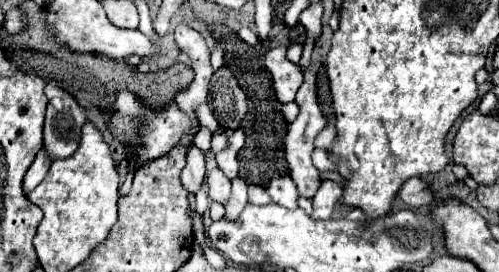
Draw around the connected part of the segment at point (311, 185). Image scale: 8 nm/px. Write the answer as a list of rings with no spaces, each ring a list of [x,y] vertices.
[[[309,64],[307,68],[303,68],[303,84],[301,84],[301,88],[297,92],[297,98],[295,98],[295,102],[299,102],[299,106],[301,106],[301,114],[289,126],[289,132],[285,136],[285,154],[287,154],[287,164],[289,164],[289,170],[291,170],[291,178],[295,180],[297,188],[299,188],[299,196],[303,196],[303,198],[313,198],[317,194],[319,186],[321,186],[319,170],[311,162],[311,154],[315,150],[315,138],[327,124],[323,114],[321,114],[321,108],[317,104],[317,94],[315,94],[315,74],[317,74],[319,66],[321,64]]]

